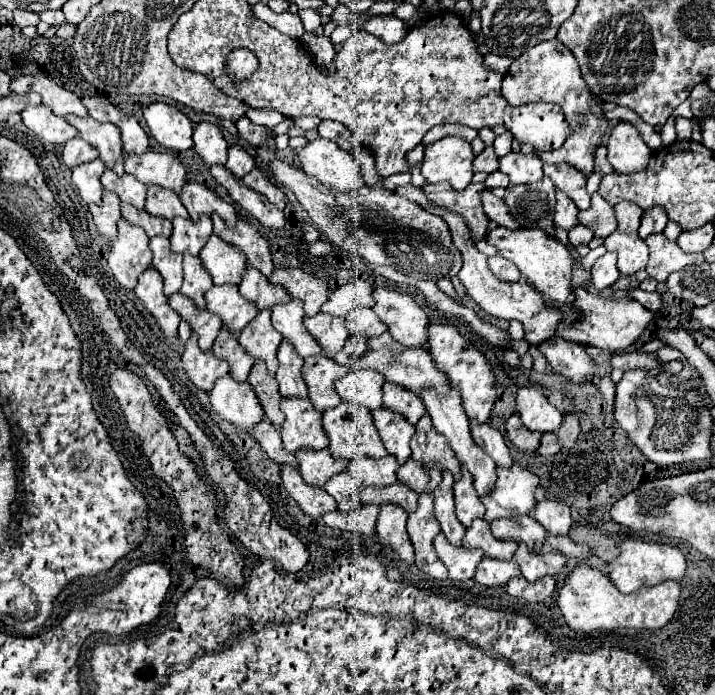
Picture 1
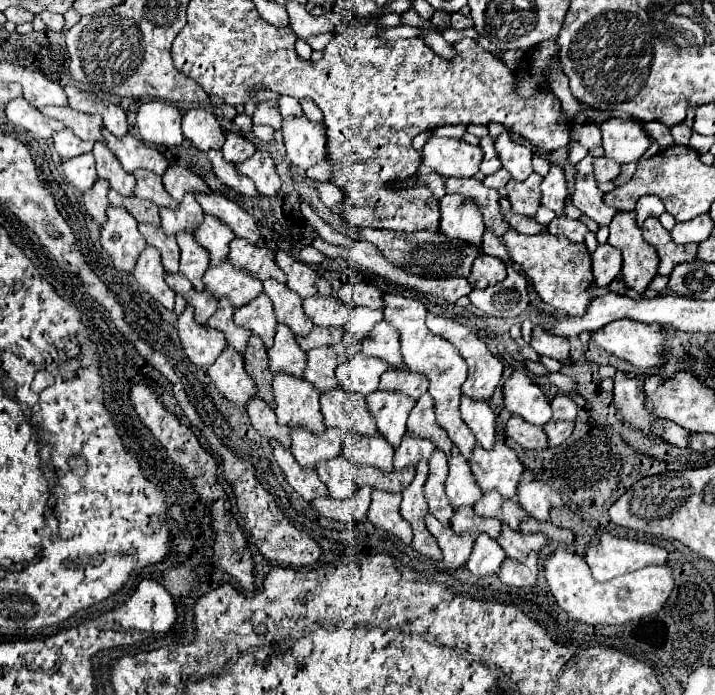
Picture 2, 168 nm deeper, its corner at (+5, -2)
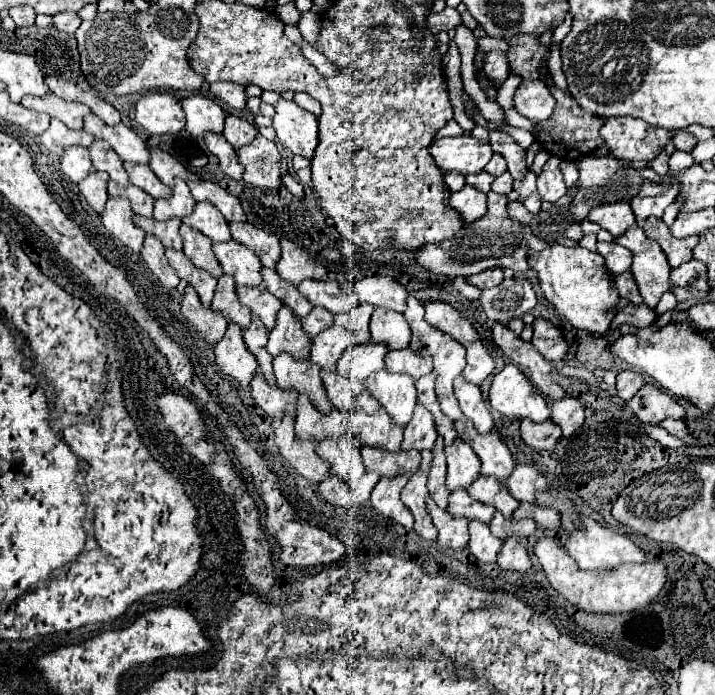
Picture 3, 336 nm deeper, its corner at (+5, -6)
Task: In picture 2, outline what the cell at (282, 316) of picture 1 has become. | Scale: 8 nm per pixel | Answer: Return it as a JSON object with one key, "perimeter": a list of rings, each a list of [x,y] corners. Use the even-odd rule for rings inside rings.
{"perimeter":[[[267,280],[263,286],[265,286],[265,294],[273,302],[277,322],[289,326],[295,338],[307,336],[313,330],[313,324],[309,322],[309,318],[301,308],[301,298],[295,292],[291,292],[285,284],[279,284],[275,280]]]}

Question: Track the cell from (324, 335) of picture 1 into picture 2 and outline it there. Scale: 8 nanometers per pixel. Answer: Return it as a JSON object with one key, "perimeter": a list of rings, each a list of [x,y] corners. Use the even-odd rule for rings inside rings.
{"perimeter":[[[333,296],[329,298],[307,298],[303,302],[303,310],[315,326],[321,328],[341,328],[347,324],[349,306],[337,302]]]}

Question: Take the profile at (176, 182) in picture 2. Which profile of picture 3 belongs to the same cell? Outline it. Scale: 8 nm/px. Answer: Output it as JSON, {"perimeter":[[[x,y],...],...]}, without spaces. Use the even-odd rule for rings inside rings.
{"perimeter":[[[149,148],[151,152],[151,160],[149,160],[149,166],[151,170],[157,174],[157,178],[167,184],[167,186],[173,186],[173,178],[179,176],[183,180],[199,180],[195,174],[191,174],[179,160],[175,160],[171,154],[163,152],[161,148]]]}

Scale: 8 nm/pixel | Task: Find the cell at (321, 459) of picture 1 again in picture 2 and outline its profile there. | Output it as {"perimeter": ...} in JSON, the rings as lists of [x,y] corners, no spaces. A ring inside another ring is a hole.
{"perimeter":[[[295,428],[291,432],[291,452],[303,468],[315,468],[317,462],[325,462],[341,454],[345,432],[325,430],[321,436],[315,436],[307,430]]]}

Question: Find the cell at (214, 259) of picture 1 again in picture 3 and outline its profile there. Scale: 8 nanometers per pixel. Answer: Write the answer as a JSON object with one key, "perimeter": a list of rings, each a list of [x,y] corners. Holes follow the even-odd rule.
{"perimeter":[[[197,202],[193,214],[183,218],[183,224],[201,230],[213,242],[227,242],[231,238],[227,220],[211,202]]]}

